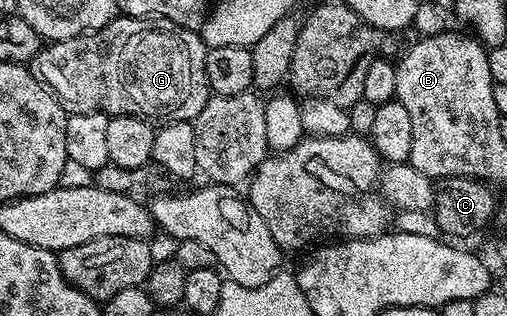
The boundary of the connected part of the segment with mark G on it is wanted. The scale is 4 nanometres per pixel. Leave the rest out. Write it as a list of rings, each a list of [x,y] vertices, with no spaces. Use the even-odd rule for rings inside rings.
[[[116,16],[107,26],[91,30],[89,34],[43,45],[38,55],[30,59],[28,69],[37,82],[68,108],[70,114],[101,112],[107,116],[127,114],[147,120],[159,118],[157,121],[162,124],[193,122],[212,96],[206,75],[207,49],[201,33],[186,30],[183,26],[159,24],[149,18]]]

